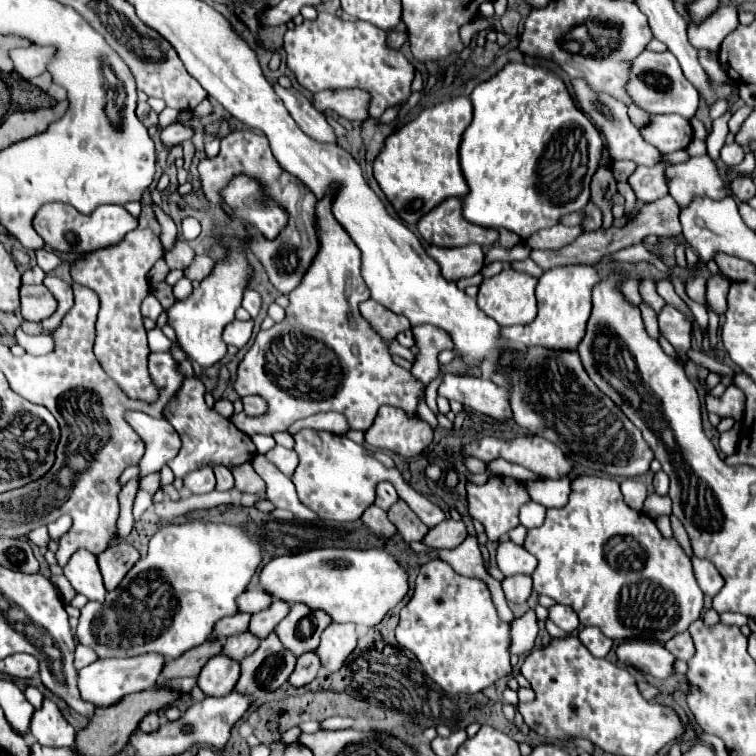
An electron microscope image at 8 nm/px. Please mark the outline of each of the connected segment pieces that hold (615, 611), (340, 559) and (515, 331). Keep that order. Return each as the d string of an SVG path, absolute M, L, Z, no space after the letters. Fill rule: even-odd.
M597 476L575 478L571 482L569 504L547 510L543 526L529 530L523 546L539 560L533 572L533 590L571 606L583 626L597 626L611 640L641 638L665 644L703 614L703 592L693 576L689 556L675 538L665 538L657 530L653 518L623 502L619 482L615 480ZM623 564L641 564L641 568L625 568Z
M317 548L279 556L263 566L259 584L277 600L285 600L289 604L301 602L311 610L325 610L333 622L353 622L361 626L377 626L409 590L403 566L381 548Z
M563 266L545 272L539 278L535 296L539 314L527 326L507 326L503 328L503 336L509 346L529 348L529 346L545 346L551 350L577 350L585 324L591 314L591 288L601 280L601 276L591 266Z

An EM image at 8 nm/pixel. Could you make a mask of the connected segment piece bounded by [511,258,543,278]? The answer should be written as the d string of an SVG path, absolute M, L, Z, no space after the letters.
M527 258L527 260L521 260L521 262L513 262L511 264L515 270L519 270L519 272L527 272L527 274L531 274L531 276L535 276L535 278L539 278L541 276L541 268L531 260L531 258Z

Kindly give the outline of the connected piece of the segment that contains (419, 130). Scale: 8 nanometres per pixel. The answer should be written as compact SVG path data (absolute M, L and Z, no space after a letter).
M461 96L425 108L415 120L401 124L385 138L385 146L375 158L373 174L397 216L409 226L417 224L423 214L427 214L445 198L467 194L469 188L459 166L459 144L461 134L471 124L471 118L471 100Z

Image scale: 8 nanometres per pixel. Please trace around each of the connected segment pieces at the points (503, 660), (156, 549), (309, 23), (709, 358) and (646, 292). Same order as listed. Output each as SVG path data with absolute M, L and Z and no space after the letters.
M433 558L421 566L415 578L413 596L401 610L401 620L395 628L395 640L399 646L415 654L431 680L435 680L443 690L453 694L475 694L491 686L495 680L513 674L513 666L509 660L511 626L499 618L489 588L477 578L457 574L447 562L439 558Z
M191 520L189 524L163 526L149 542L149 554L141 558L123 578L117 590L107 592L103 604L87 602L81 608L77 624L77 640L97 652L99 658L129 658L147 652L161 654L165 660L177 658L183 652L199 646L211 634L213 624L237 612L235 598L245 590L261 562L261 548L239 526L203 524Z
M319 12L315 20L303 20L303 24L285 32L287 66L295 74L297 82L311 92L327 88L365 88L373 94L371 118L379 118L385 108L399 104L411 96L411 82L415 68L399 52L387 46L387 34L369 22L347 22L339 16Z
M691 349L687 355L689 356L690 361L705 367L710 372L716 372L727 376L733 376L733 374L735 374L735 370L733 370L731 366L727 366L711 354L702 353Z
M643 278L641 282L639 282L639 292L641 292L641 298L643 298L643 302L649 302L657 312L663 308L663 304L665 304L665 300L657 294L657 288L655 288L655 282L653 280L649 280L649 278Z

